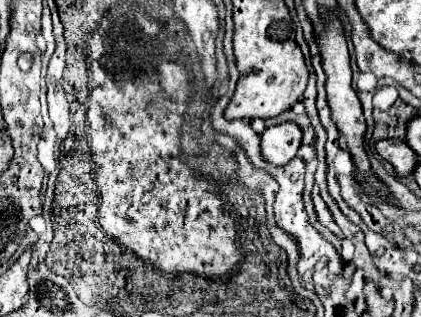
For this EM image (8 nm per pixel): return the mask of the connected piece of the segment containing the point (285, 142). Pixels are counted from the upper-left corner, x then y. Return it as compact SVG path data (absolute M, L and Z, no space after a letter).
M283 122L277 126L269 126L261 134L261 152L267 162L271 164L285 164L295 158L301 146L301 128L295 122Z

